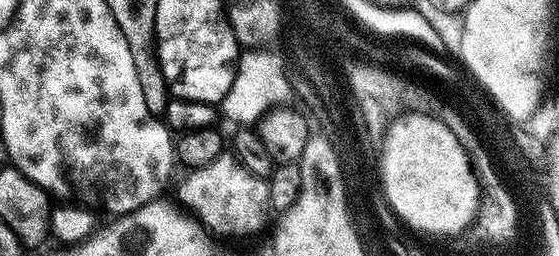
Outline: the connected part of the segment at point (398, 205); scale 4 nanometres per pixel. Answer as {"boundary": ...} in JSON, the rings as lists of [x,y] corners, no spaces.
{"boundary":[[[400,113],[387,123],[381,147],[381,161],[387,166],[387,193],[384,197],[396,219],[410,216],[411,222],[420,226],[420,235],[459,234],[463,229],[468,229],[479,206],[479,181],[457,136],[434,113],[415,113]]]}

